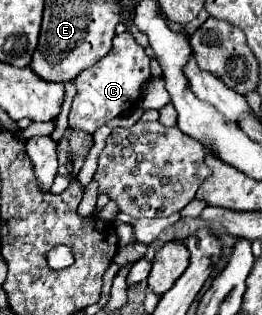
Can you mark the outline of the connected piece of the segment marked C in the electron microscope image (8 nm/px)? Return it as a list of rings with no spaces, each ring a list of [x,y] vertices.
[[[129,31],[115,35],[109,55],[77,75],[77,97],[73,99],[73,107],[69,113],[69,127],[75,131],[95,133],[101,125],[125,115],[139,101],[141,87],[149,79],[149,75],[149,57],[145,55],[143,47],[135,43]]]

